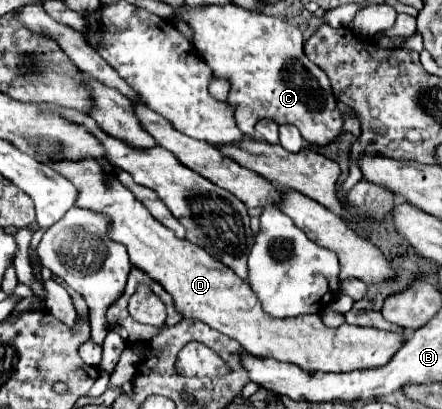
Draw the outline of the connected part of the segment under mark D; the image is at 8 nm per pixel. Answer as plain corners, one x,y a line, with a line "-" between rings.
52,159
44,161
44,165
50,165
62,177
70,179
74,187
78,187
76,207
110,217
110,239
126,245
132,265
146,271
150,279
160,283
172,295
174,307
182,311
182,317
198,319
230,339
236,339
256,357
272,357
294,363
312,373
342,373
386,365
404,343
404,337
372,327
344,323
338,329
330,329
322,323
320,315
298,315
286,319
270,317
264,313
254,291
244,279
234,275
234,271
230,271
224,263
210,257
202,247
186,239
178,239
174,231
158,223
158,219
154,219
150,211
138,203
138,199
134,199
116,175
104,171
96,159

